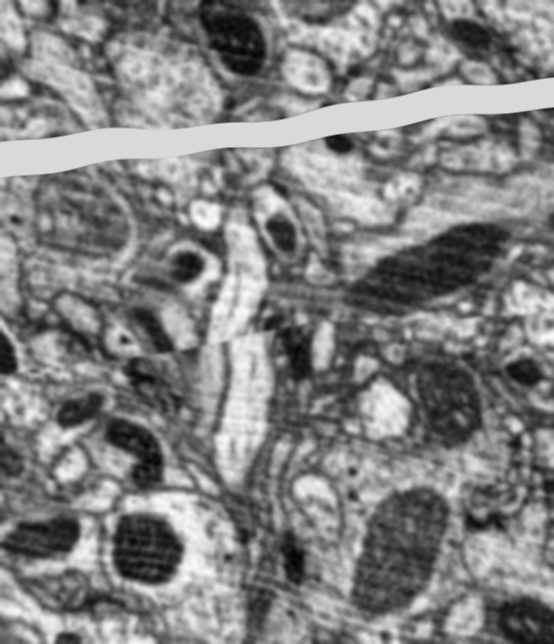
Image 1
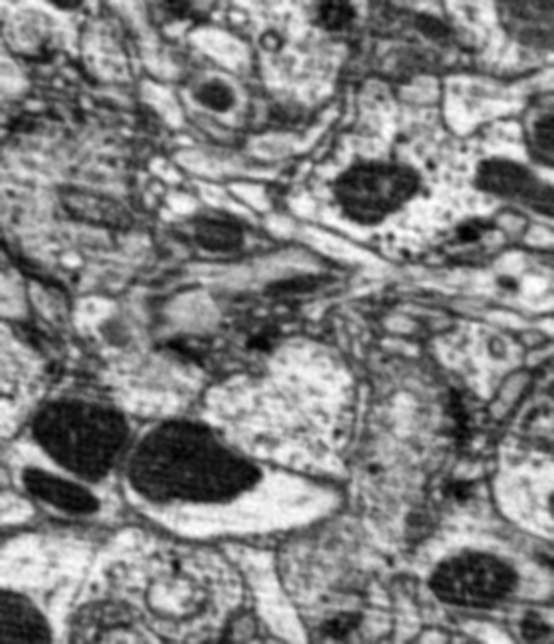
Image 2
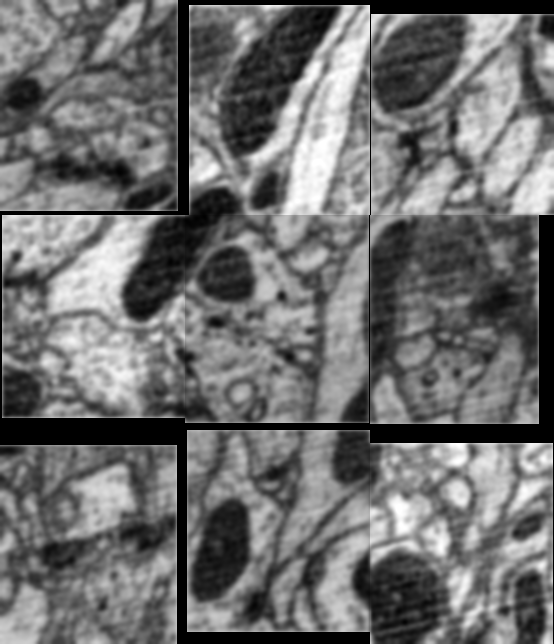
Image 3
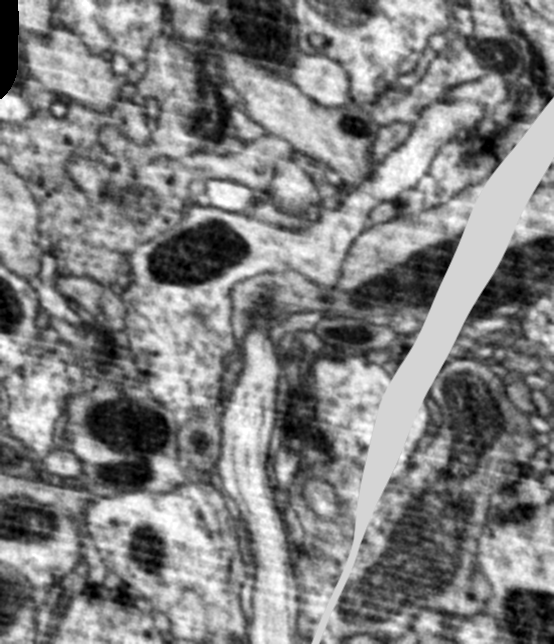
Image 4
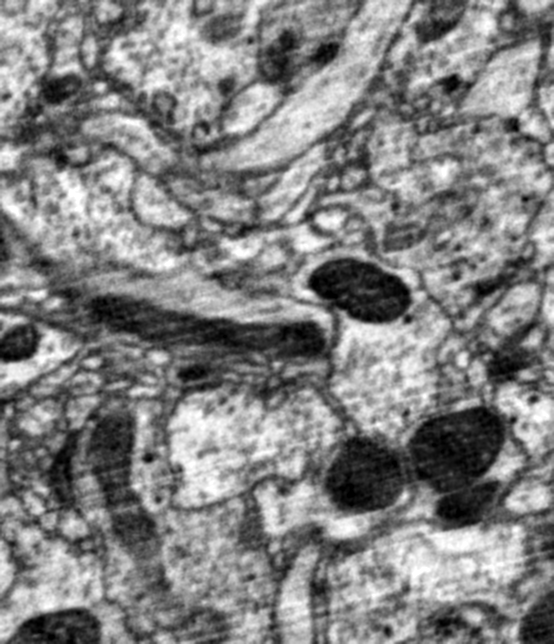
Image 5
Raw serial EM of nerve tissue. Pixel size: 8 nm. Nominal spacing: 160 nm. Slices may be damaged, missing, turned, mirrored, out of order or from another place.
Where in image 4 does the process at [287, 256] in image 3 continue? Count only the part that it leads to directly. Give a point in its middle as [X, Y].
[230, 196]

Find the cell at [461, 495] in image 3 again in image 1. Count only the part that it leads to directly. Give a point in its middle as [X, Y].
[75, 465]

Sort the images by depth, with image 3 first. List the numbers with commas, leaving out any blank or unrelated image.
3, 1, 4, 5, 2

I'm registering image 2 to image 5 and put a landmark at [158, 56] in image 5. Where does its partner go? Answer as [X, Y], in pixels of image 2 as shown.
[339, 5]

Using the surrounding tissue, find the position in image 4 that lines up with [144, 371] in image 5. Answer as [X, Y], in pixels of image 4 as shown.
[408, 334]

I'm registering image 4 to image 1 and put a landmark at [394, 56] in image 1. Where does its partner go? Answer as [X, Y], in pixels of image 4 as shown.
[430, 74]

